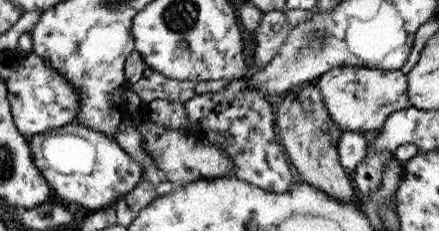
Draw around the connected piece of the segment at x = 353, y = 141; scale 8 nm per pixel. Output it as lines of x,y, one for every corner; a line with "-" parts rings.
343,131
336,146
339,165
352,173
357,165
367,156
368,134
359,131

